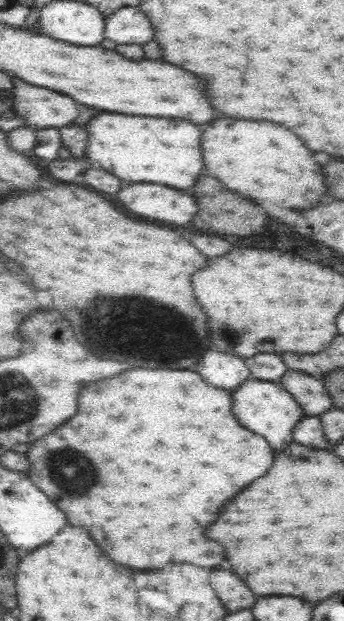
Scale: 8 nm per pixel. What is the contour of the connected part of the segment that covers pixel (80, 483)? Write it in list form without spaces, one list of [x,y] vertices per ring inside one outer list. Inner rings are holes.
[[[134,368],[128,372],[122,372],[118,376],[95,380],[83,386],[78,394],[76,414],[62,422],[56,430],[49,430],[44,436],[29,442],[25,457],[28,461],[27,470],[24,472],[34,486],[38,487],[64,514],[66,522],[72,526],[82,526],[88,530],[90,538],[96,542],[96,546],[114,562],[138,570],[154,570],[160,568],[164,562],[190,562],[196,566],[216,566],[220,564],[222,548],[216,542],[210,542],[204,538],[204,528],[216,518],[216,510],[224,506],[226,500],[234,498],[234,494],[242,492],[242,488],[262,476],[272,460],[275,451],[261,436],[246,430],[238,424],[231,411],[231,392],[222,388],[215,388],[204,382],[196,371],[191,370],[150,370],[150,368]]]

